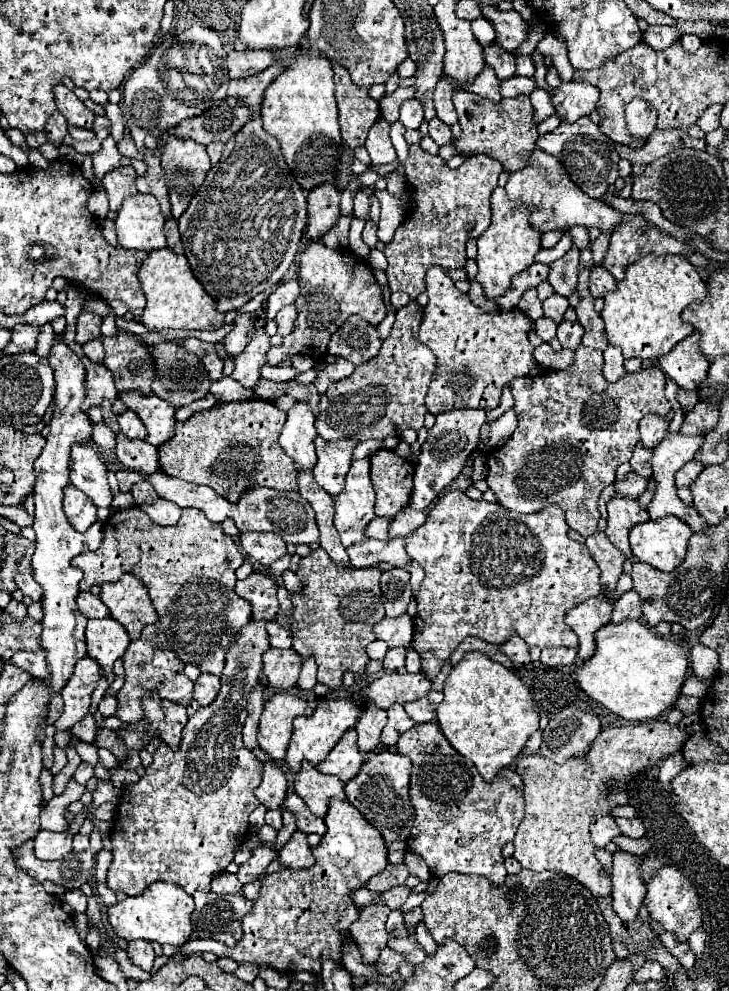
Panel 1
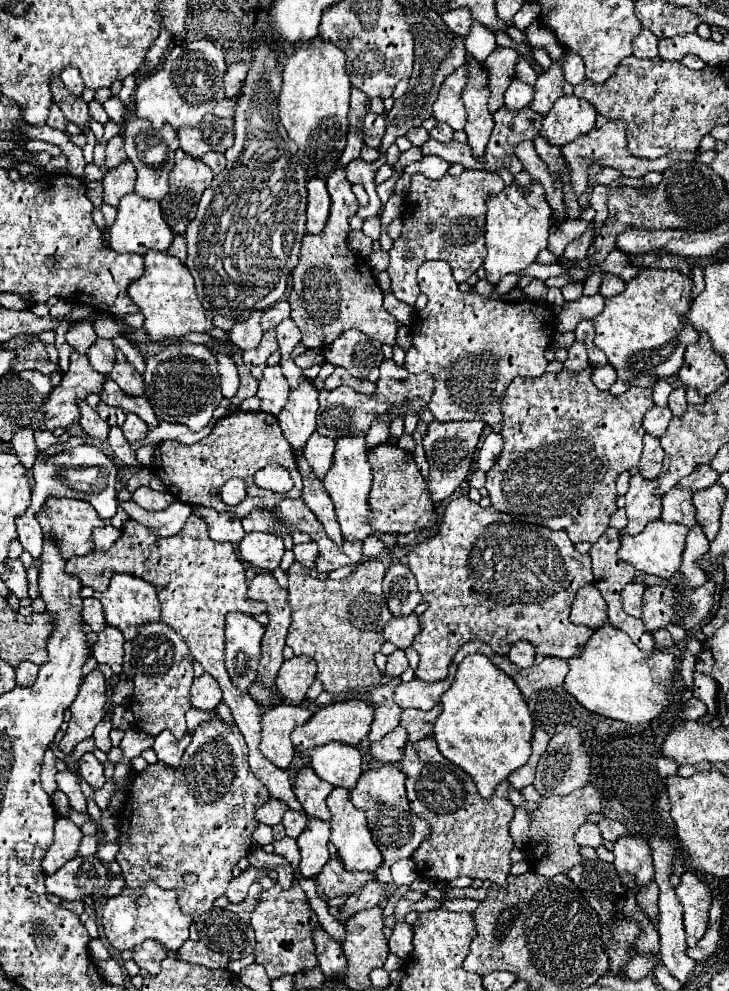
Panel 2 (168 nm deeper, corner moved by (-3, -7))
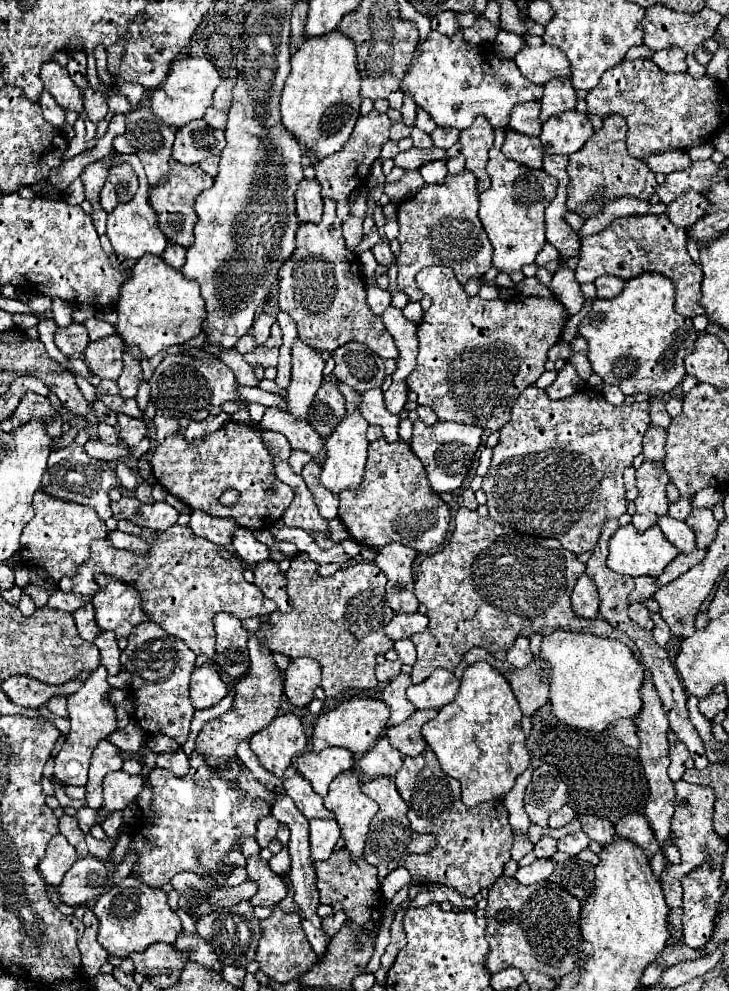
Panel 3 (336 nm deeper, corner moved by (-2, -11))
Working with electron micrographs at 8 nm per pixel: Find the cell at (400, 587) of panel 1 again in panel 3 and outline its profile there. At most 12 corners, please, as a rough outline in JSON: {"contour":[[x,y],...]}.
{"contour":[[403,544],[377,550],[375,564],[387,576],[385,596],[395,612],[415,612],[413,562]]}

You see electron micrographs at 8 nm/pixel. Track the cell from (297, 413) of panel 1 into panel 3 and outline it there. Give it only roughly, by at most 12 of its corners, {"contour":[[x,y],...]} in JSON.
{"contour":[[299,338],[291,346],[289,414],[307,420],[325,360]]}

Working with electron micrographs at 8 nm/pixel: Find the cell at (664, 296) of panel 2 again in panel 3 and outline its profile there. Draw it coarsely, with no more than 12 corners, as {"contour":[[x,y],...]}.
{"contour":[[639,274],[579,324],[591,368],[625,396],[685,378],[693,322],[673,282]]}

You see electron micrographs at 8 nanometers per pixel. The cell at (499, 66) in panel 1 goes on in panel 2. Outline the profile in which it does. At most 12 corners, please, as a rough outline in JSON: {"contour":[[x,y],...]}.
{"contour":[[514,78],[504,94],[510,110],[526,108],[532,86]]}

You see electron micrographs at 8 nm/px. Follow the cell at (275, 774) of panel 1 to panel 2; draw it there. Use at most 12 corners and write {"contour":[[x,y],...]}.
{"contour":[[278,798],[256,810],[256,820],[274,826],[282,820],[288,806]]}

